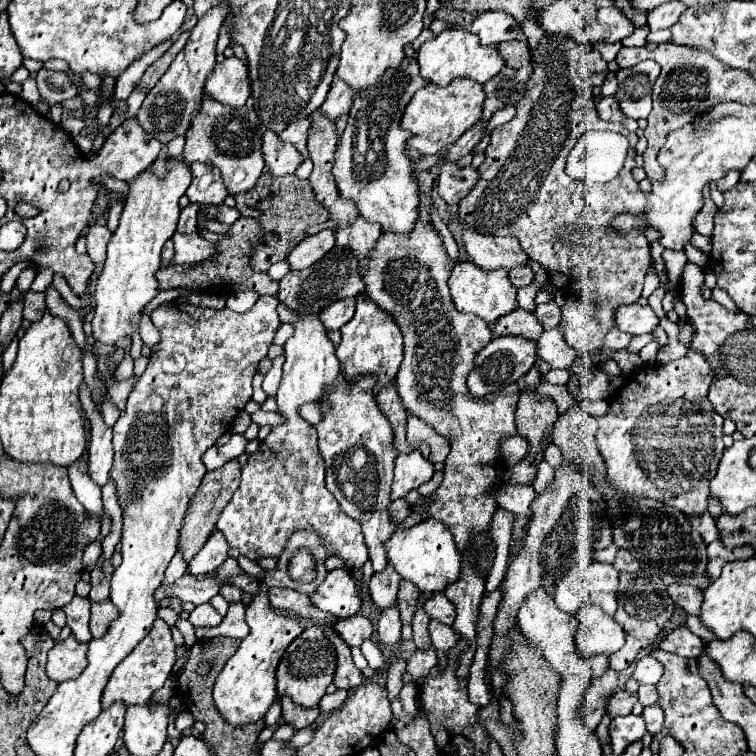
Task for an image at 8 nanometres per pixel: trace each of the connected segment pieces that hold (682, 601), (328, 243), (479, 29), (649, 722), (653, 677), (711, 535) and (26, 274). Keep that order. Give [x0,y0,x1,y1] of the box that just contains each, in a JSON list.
[[668,584,702,616],[286,230,336,270],[470,10,520,46],[642,704,664,736],[632,656,662,684],[688,512,718,544],[16,266,36,294]]

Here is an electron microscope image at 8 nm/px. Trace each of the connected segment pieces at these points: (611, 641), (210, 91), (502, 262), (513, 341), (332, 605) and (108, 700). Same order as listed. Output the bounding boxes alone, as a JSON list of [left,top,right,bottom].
[[576,604,624,658],[204,60,250,108],[462,228,528,270],[468,336,536,398],[308,568,362,620],[102,620,176,708]]

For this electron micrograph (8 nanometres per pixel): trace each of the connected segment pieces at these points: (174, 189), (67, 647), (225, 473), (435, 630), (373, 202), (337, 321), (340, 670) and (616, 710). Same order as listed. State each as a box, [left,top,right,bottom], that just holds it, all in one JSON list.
[[92,156,192,426],[46,634,88,684],[178,462,240,562],[428,622,460,668],[334,58,428,234],[320,298,356,330],[326,630,364,690],[606,690,636,720]]

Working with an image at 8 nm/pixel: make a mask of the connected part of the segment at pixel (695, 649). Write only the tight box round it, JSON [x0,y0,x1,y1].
[660,626,704,658]

